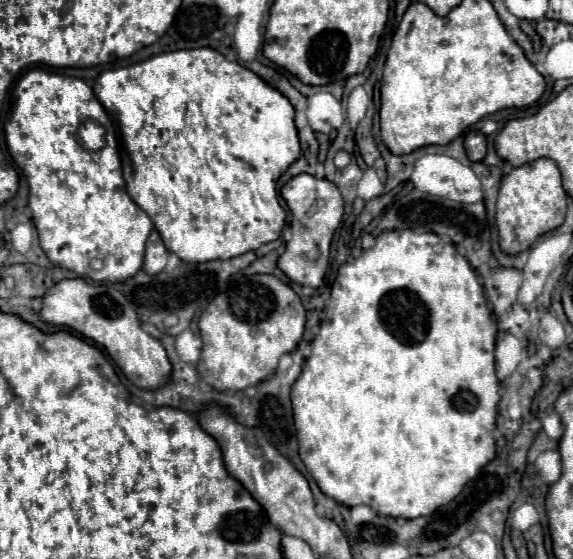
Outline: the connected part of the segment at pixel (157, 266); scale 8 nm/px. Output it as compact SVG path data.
M152 230L152 234L148 236L146 242L146 258L144 258L144 272L150 274L158 274L164 270L166 260L168 260L168 250L160 238L160 234L156 230Z

